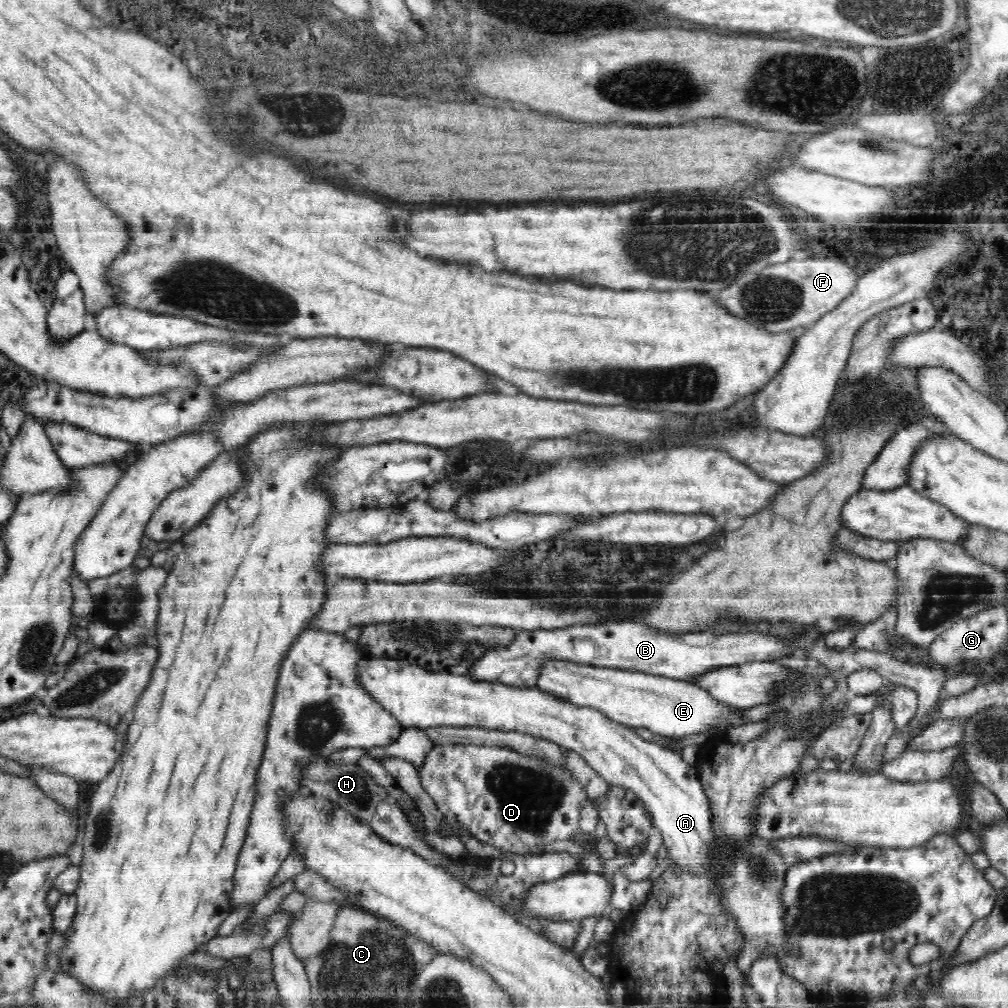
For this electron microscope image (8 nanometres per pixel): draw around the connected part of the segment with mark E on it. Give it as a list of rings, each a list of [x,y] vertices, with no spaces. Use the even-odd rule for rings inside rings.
[[[546,659],[540,664],[537,688],[558,694],[580,707],[595,708],[629,727],[647,728],[654,734],[680,738],[720,726],[744,726],[738,707],[717,701],[702,687],[689,681],[654,676],[644,672],[595,667],[576,661]]]

